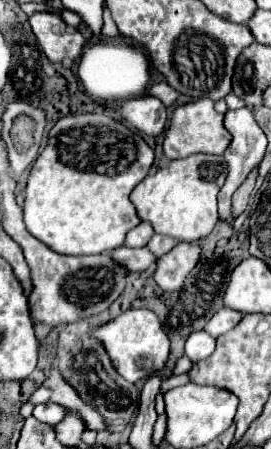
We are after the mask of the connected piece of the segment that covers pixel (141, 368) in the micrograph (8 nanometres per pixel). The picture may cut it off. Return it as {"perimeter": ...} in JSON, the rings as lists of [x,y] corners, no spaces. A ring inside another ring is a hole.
{"perimeter":[[[129,308],[117,318],[91,328],[89,334],[93,340],[99,340],[103,344],[113,368],[131,384],[145,380],[147,376],[161,370],[169,356],[169,338],[163,332],[157,314],[147,308]]]}

